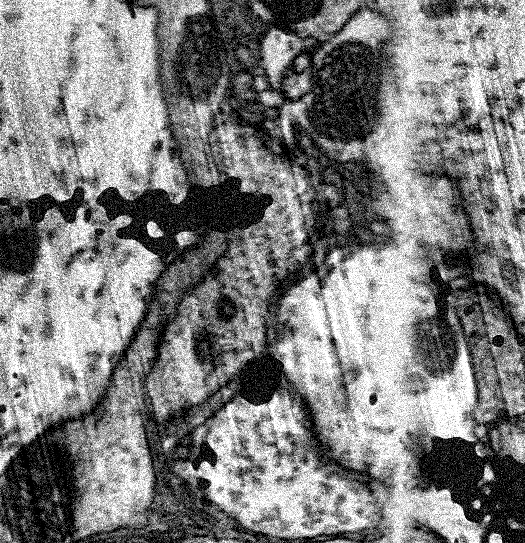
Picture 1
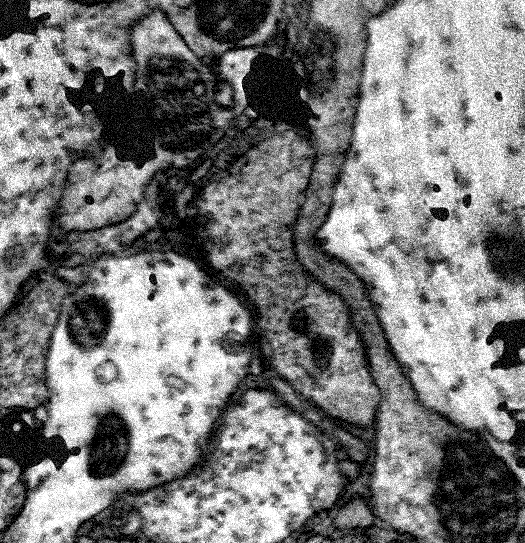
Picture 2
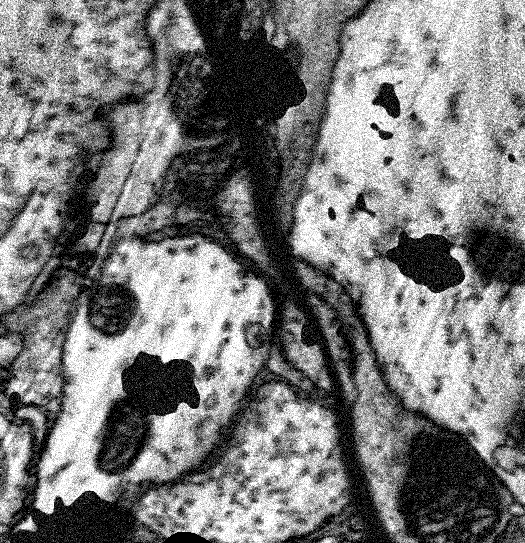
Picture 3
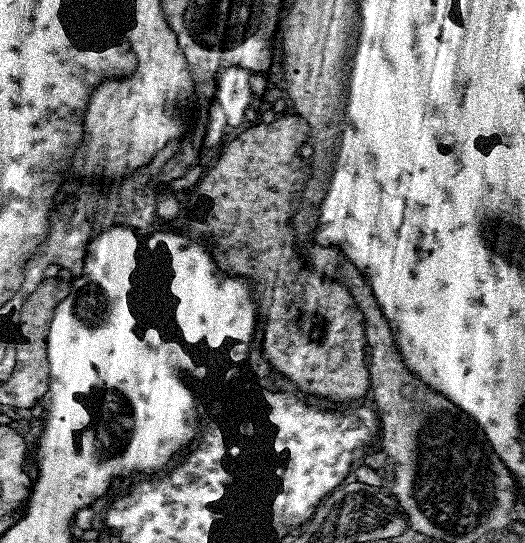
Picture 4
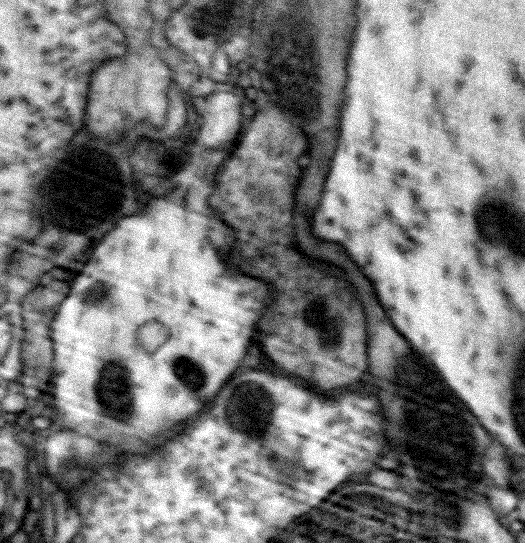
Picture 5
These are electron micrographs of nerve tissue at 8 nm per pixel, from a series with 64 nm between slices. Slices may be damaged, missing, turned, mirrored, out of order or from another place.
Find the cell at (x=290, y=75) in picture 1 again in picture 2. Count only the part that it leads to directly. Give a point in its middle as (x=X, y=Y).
(x=224, y=96)

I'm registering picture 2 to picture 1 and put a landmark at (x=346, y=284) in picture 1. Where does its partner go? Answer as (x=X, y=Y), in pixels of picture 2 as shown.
(x=178, y=297)

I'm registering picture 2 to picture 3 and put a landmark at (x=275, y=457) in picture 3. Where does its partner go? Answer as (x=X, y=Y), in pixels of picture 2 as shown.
(x=251, y=465)

